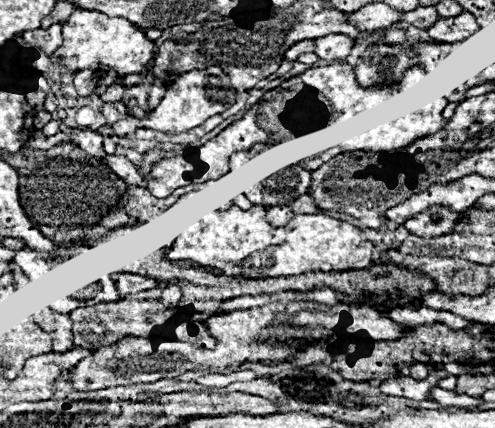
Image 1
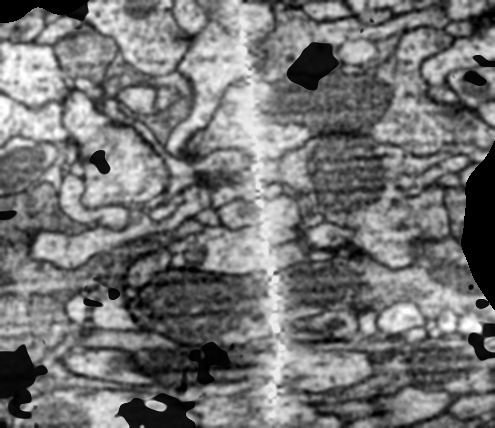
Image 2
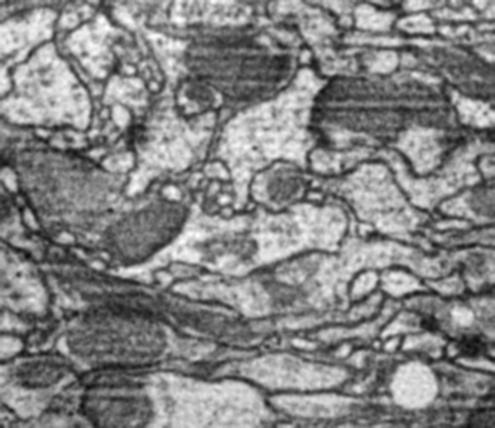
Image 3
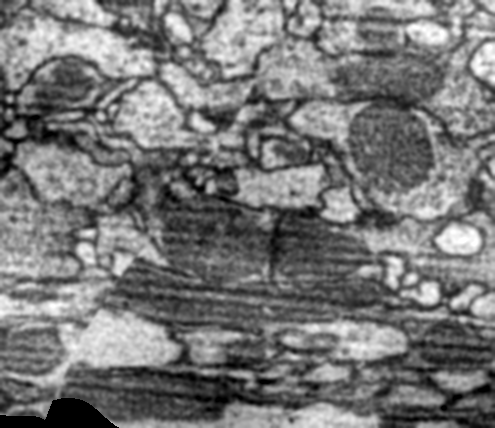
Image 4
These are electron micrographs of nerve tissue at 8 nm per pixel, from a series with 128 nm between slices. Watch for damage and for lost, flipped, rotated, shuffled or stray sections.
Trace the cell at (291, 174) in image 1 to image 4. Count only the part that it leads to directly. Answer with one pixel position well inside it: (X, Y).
(292, 150)

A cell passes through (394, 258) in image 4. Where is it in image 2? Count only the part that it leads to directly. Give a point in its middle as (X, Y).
(368, 319)

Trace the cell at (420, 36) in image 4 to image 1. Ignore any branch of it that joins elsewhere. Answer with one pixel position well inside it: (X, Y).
(335, 47)

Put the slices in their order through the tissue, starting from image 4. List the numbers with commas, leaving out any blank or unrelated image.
4, 2, 3, 1

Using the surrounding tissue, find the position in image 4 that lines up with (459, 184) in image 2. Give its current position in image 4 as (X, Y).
(494, 175)

